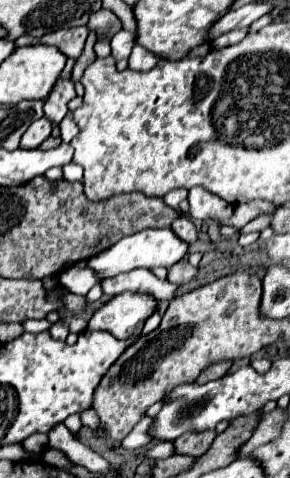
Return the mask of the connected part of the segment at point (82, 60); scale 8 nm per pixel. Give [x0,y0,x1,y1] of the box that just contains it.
[73,31,95,81]

